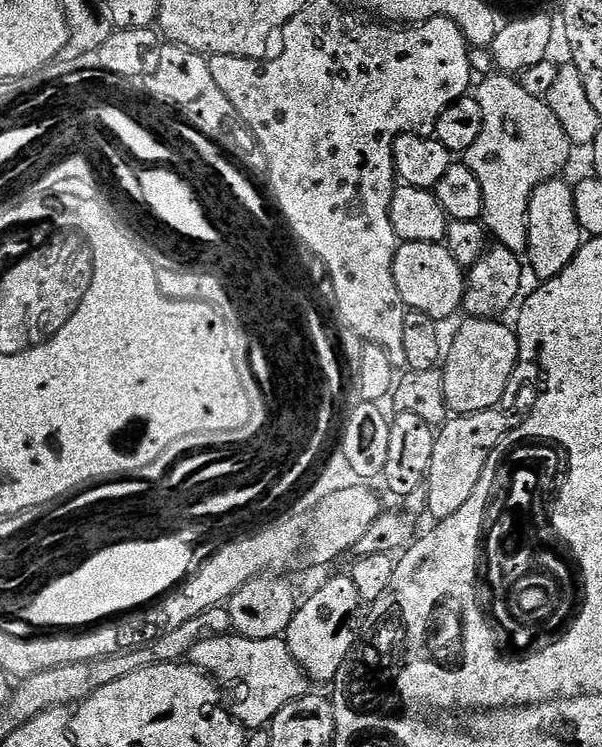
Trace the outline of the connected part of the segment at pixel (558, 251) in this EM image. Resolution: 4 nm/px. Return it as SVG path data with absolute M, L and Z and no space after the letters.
M560 182L539 184L528 199L528 217L525 220L528 239L526 264L532 267L533 274L540 282L553 280L576 257L576 251L582 243L582 229L576 221L576 211L572 205L572 188L556 183Z

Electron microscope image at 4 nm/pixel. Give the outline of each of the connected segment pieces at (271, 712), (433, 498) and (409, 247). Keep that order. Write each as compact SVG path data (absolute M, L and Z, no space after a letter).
M239 634L208 636L188 651L187 659L201 672L207 672L217 685L233 684L240 691L240 705L234 708L234 716L248 730L271 725L278 710L310 692L308 675L290 654L288 643L278 636L257 640Z
M499 407L481 412L466 412L453 415L451 418L439 425L434 442L434 454L430 457L430 470L426 487L428 489L428 510L427 515L433 516L433 521L439 522L450 518L450 514L462 510L466 506L466 501L470 499L470 494L474 494L474 486L477 485L482 475L482 468L486 465L486 458L490 455L493 445L497 445L497 439L501 434L506 434L506 411Z
M443 242L401 243L396 249L392 269L394 286L398 286L398 294L402 298L405 309L426 314L437 322L443 322L447 316L461 311L466 272L461 264L454 262L454 254L450 254L450 250Z

